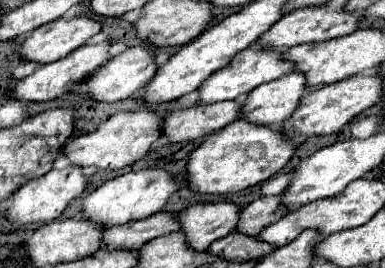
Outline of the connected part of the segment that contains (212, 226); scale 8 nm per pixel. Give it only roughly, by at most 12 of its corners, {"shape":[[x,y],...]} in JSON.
{"shape":[[195,204],[179,212],[187,244],[207,250],[231,234],[241,206]]}

